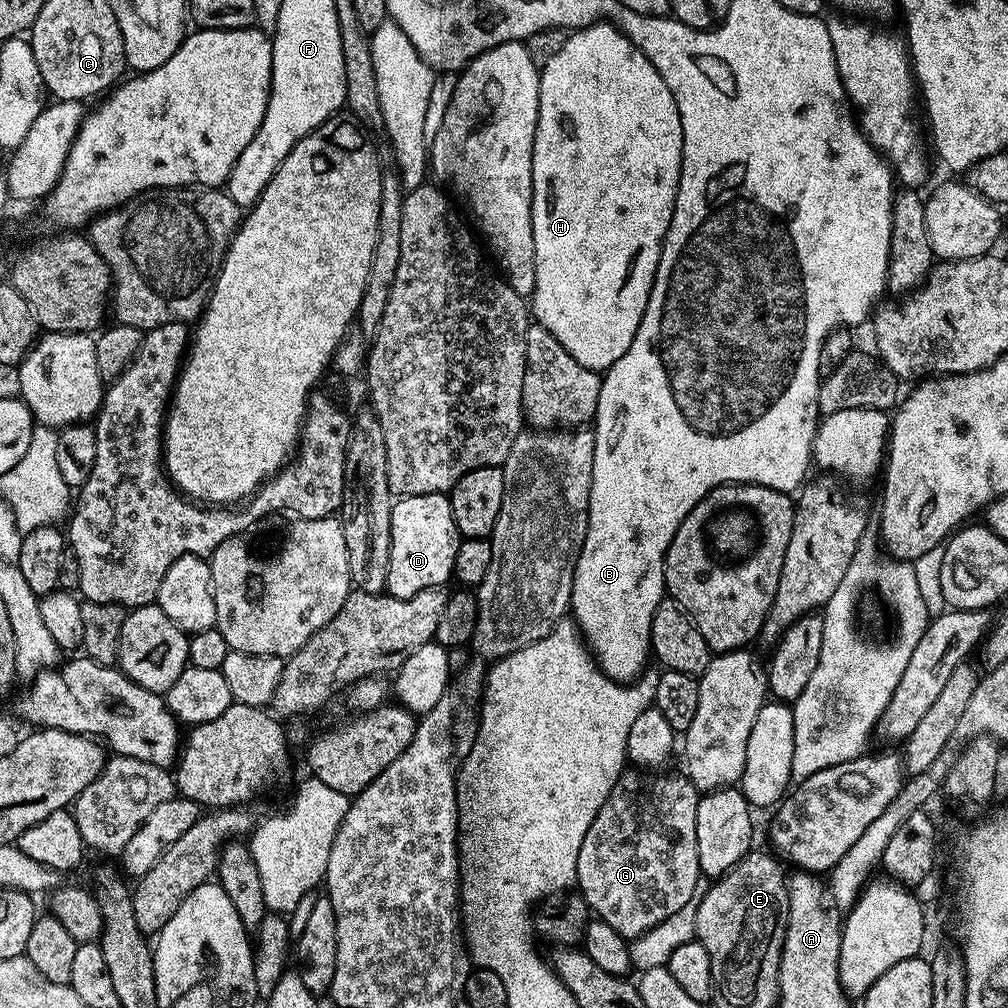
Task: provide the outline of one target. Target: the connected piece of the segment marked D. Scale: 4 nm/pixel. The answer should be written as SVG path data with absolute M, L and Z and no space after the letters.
M435 492L434 494L418 494L417 496L402 496L393 503L392 513L390 514L390 566L388 567L388 586L387 595L394 598L414 598L414 594L418 594L427 588L438 588L447 585L447 580L453 579L456 571L456 551L460 545L462 537L456 530L454 522L454 514L452 513L451 499L445 493Z

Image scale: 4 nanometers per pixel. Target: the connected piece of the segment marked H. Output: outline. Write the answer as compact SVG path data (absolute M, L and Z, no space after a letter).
M607 22L591 24L588 28L573 31L568 40L546 62L540 73L540 117L536 123L536 137L532 147L532 229L534 230L534 262L536 281L530 297L530 312L535 323L541 324L561 346L584 368L600 374L611 368L634 342L634 334L642 322L648 295L658 270L664 235L670 226L676 205L676 188L680 185L682 162L682 122L674 94L662 82L662 74L620 33Z

